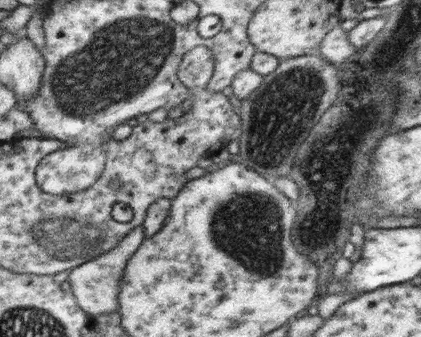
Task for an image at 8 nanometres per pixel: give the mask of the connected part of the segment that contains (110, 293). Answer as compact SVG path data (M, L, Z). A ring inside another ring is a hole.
M141 226L137 227L113 250L94 258L92 261L87 261L84 265L73 268L71 273L69 273L68 281L71 283L70 292L73 293L79 308L83 309L92 320L96 320L97 317L105 314L105 312L117 313L118 294L125 267L144 239L144 230Z

